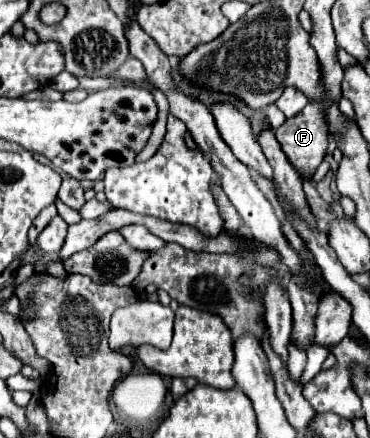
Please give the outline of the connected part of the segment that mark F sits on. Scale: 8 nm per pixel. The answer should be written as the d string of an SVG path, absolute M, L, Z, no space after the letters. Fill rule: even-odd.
M308 102L306 108L296 116L288 118L278 130L276 138L282 144L282 150L294 162L294 166L300 170L302 166L310 166L310 172L318 168L322 162L326 148L328 148L328 134L326 134L326 118L322 118L322 104L320 102Z

